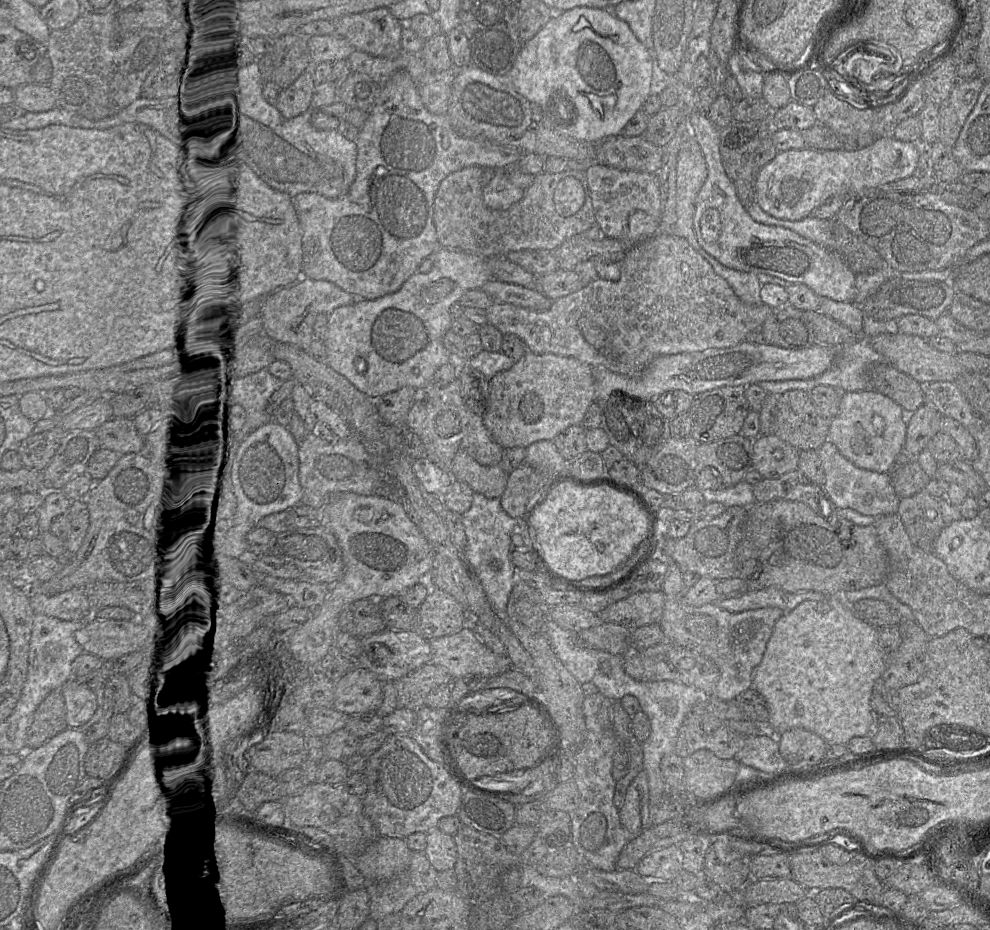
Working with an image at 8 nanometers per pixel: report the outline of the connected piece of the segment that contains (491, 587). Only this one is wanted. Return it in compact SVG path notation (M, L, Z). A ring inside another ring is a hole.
M473 493L470 508L462 514L467 543L463 556L474 570L494 611L503 616L516 577L516 567L511 561L513 532L519 530L517 519L508 515L498 498L487 498L480 493Z

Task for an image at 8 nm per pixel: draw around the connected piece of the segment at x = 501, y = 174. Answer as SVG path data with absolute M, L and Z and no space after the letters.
M507 169L494 170L493 178L483 187L484 203L490 209L508 209L523 198L525 190L511 183L508 178Z

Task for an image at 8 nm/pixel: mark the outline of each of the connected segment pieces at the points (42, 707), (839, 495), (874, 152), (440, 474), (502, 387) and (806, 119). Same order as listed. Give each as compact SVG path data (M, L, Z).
M59 688L50 692L36 709L26 734L27 750L42 746L66 728L66 706Z
M825 441L819 447L817 454L825 476L822 488L837 508L849 508L862 515L875 518L897 514L901 498L895 493L890 473L879 473L858 468L846 459L837 447L829 441Z
M892 136L877 138L858 150L821 150L804 147L777 152L772 161L758 170L755 177L756 202L760 208L777 219L797 221L811 215L823 201L833 195L858 195L883 184L912 176L919 159L915 142L905 142Z
M426 457L412 461L412 469L425 493L445 496L454 480L449 471L440 469Z
M526 350L514 365L495 374L489 385L489 402L482 419L490 435L504 449L527 448L540 440L553 440L554 437L572 425L582 424L588 407L594 402L595 380L593 368L574 357L551 353L534 354Z
M795 101L788 102L784 107L772 111L772 129L796 129L801 132L817 123L812 107Z

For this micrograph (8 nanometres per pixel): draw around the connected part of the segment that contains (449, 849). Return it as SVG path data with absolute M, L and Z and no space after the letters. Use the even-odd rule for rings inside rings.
M437 827L432 828L426 833L424 853L437 872L453 869L457 858L453 835L446 834Z

